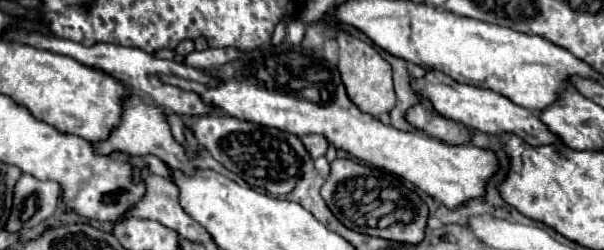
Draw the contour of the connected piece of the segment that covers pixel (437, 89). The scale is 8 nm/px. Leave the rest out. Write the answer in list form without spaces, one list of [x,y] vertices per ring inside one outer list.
[[[427,71],[419,79],[411,79],[411,87],[419,99],[425,99],[433,105],[433,109],[443,115],[445,119],[463,123],[465,127],[489,133],[489,135],[503,135],[503,133],[513,133],[527,141],[529,145],[551,145],[559,137],[549,133],[545,125],[541,125],[539,117],[535,111],[529,111],[525,107],[513,105],[507,97],[501,97],[499,93],[493,93],[489,89],[477,89],[471,85],[463,85],[455,81],[453,77],[441,73],[441,71]]]

